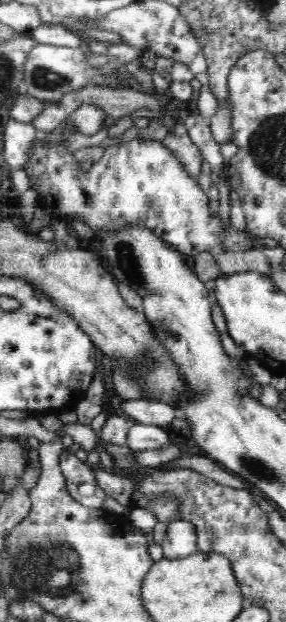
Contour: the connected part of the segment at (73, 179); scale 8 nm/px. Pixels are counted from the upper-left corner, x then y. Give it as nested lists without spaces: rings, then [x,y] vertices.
[[[65,121],[67,127],[65,130],[65,139],[62,144],[50,145],[43,141],[33,142],[33,146],[29,148],[30,154],[23,171],[31,180],[31,188],[37,192],[37,206],[41,206],[51,218],[59,217],[70,223],[71,215],[84,220],[93,231],[97,228],[111,228],[113,224],[133,224],[143,223],[150,230],[167,243],[174,246],[175,250],[183,253],[185,256],[195,256],[199,252],[211,251],[214,252],[245,252],[251,249],[261,248],[255,236],[246,230],[246,232],[234,231],[231,224],[224,226],[217,213],[211,214],[209,211],[209,201],[207,192],[204,192],[197,180],[193,181],[184,171],[184,167],[180,165],[172,153],[163,146],[159,141],[150,141],[145,139],[135,138],[127,141],[124,137],[119,139],[109,139],[110,144],[105,148],[103,157],[98,162],[90,162],[89,167],[92,167],[89,172],[82,172],[78,168],[78,164],[74,161],[74,156],[68,154],[67,142],[69,127],[75,125],[71,121]]]

